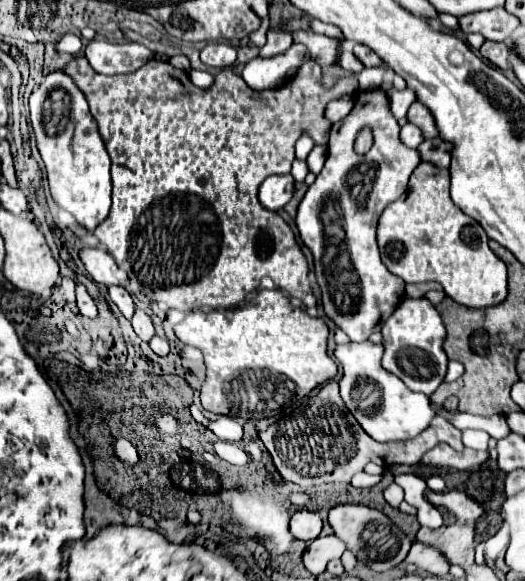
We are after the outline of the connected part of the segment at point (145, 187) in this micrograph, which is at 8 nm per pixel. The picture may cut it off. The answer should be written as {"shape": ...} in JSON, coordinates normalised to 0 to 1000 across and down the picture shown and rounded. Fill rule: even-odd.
{"shape":[[[145,96],[141,103],[133,103],[122,114],[122,124],[141,138],[141,145],[156,155],[156,162],[164,165],[168,179],[171,179],[171,193],[179,200],[179,207],[187,210],[187,224],[190,234],[202,248],[202,258],[213,272],[213,361],[206,368],[206,375],[179,396],[179,406],[190,413],[190,420],[217,441],[221,454],[244,472],[251,499],[263,499],[267,506],[274,506],[278,513],[293,516],[293,520],[312,520],[328,530],[339,527],[400,527],[400,530],[438,530],[438,527],[453,527],[476,503],[484,503],[495,492],[495,482],[503,475],[514,475],[522,482],[522,489],[549,503],[552,509],[575,516],[583,527],[602,527],[602,513],[594,506],[590,485],[587,485],[587,451],[583,441],[575,437],[556,392],[541,382],[541,375],[530,365],[507,361],[495,344],[491,344],[491,320],[499,317],[499,310],[507,303],[518,299],[549,299],[552,296],[552,282],[560,275],[560,248],[571,238],[575,227],[587,227],[602,248],[621,248],[625,244],[625,227],[629,227],[632,213],[617,203],[617,186],[629,172],[648,169],[655,158],[678,158],[682,155],[682,138],[678,134],[651,134],[640,141],[640,148],[632,155],[613,151],[610,138],[613,138],[613,117],[598,107],[587,103],[571,114],[568,127],[545,141],[537,151],[522,151],[522,155],[480,155],[469,148],[469,141],[446,127],[442,120],[423,120],[411,127],[411,141],[404,151],[385,155],[373,151],[362,141],[362,131],[350,120],[331,117],[324,107],[309,107],[290,100],[286,107],[278,107],[278,114],[263,117],[259,124],[248,127],[217,127],[217,131],[190,131],[183,127],[168,103],[160,96]]]}

